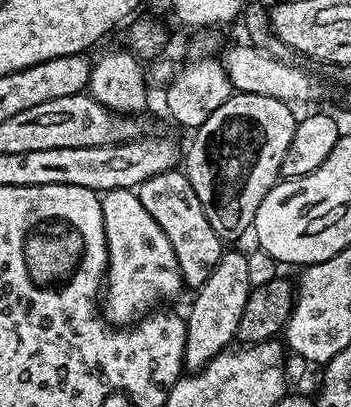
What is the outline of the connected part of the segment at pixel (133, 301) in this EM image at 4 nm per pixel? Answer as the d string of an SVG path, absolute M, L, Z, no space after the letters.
M116 189L101 197L103 213L103 231L105 246L109 256L109 264L105 270L103 282L103 300L99 309L104 320L114 327L129 327L141 320L142 317L154 312L160 301L169 301L180 289L183 289L179 259L175 259L175 251L171 251L171 243L167 243L167 235L151 219L147 207L139 203L136 192L132 189Z

